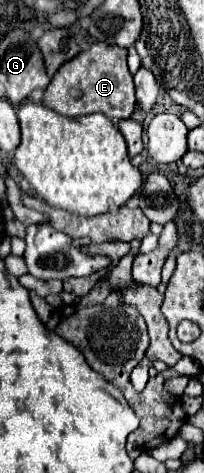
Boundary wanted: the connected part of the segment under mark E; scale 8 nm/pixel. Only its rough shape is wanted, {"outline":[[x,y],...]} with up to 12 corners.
{"outline":[[94,43],[60,67],[44,105],[130,119],[128,49]]}

